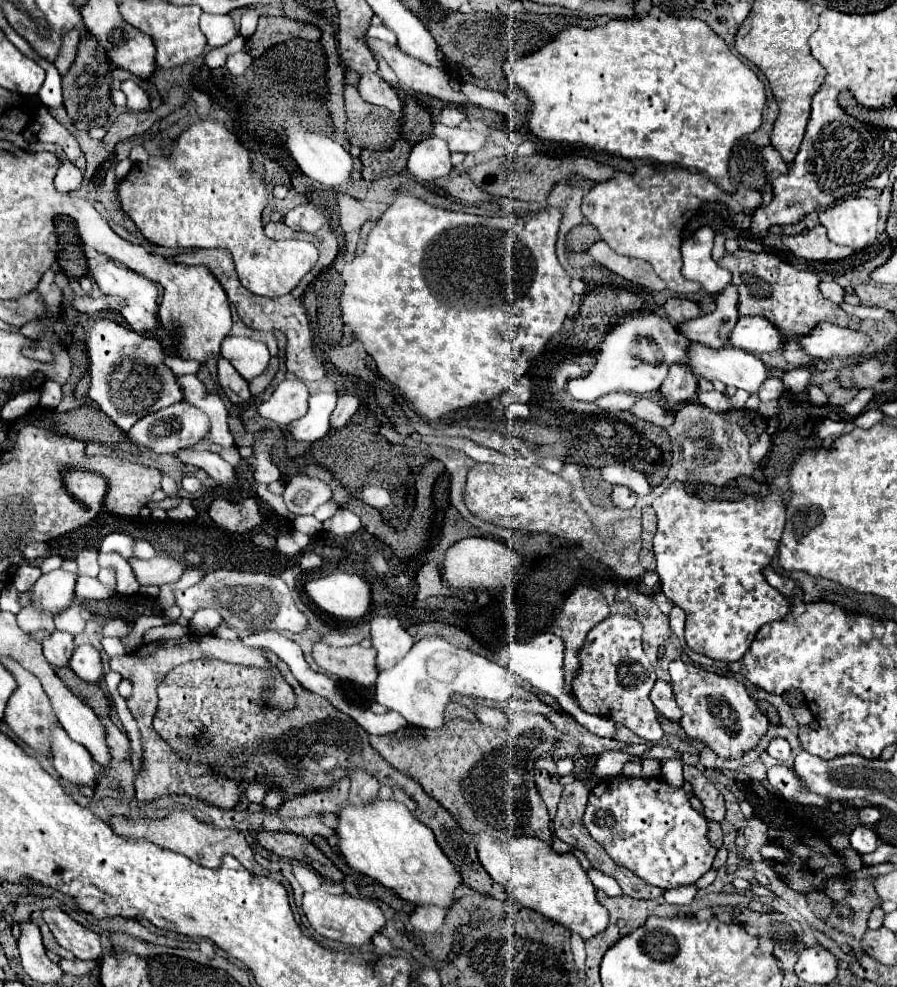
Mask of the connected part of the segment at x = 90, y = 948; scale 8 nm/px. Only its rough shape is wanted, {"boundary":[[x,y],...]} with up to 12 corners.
{"boundary":[[59,907],[45,909],[43,921],[57,943],[77,959],[103,955],[99,935]]}

